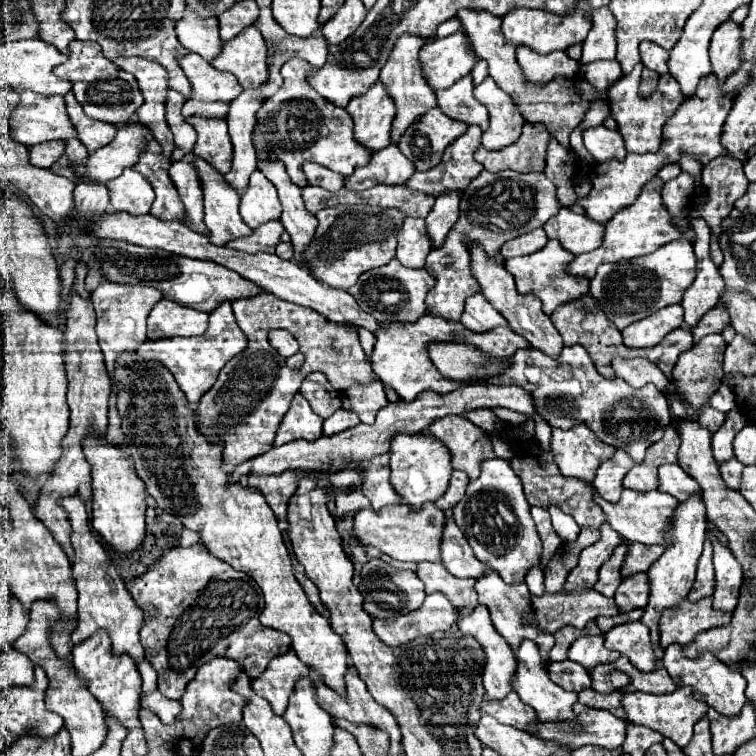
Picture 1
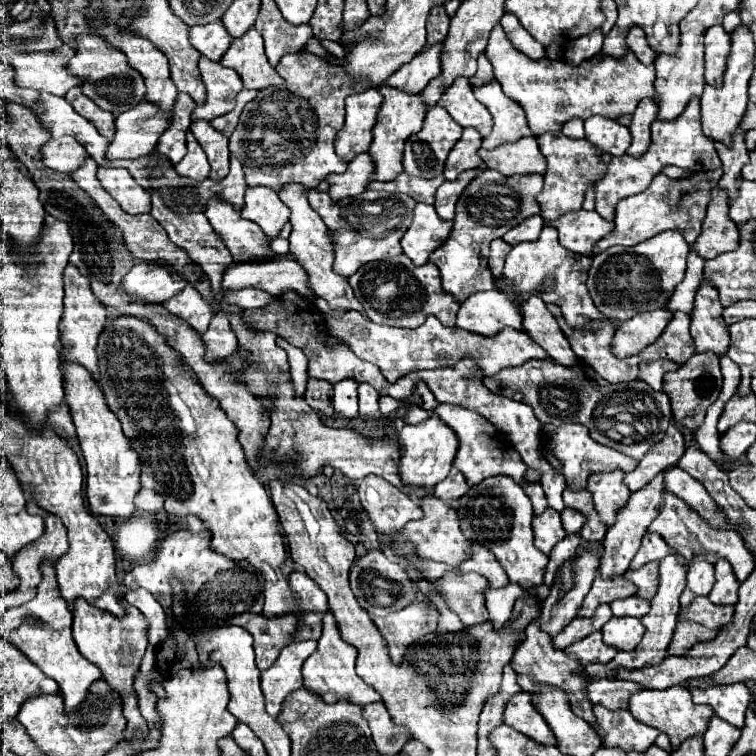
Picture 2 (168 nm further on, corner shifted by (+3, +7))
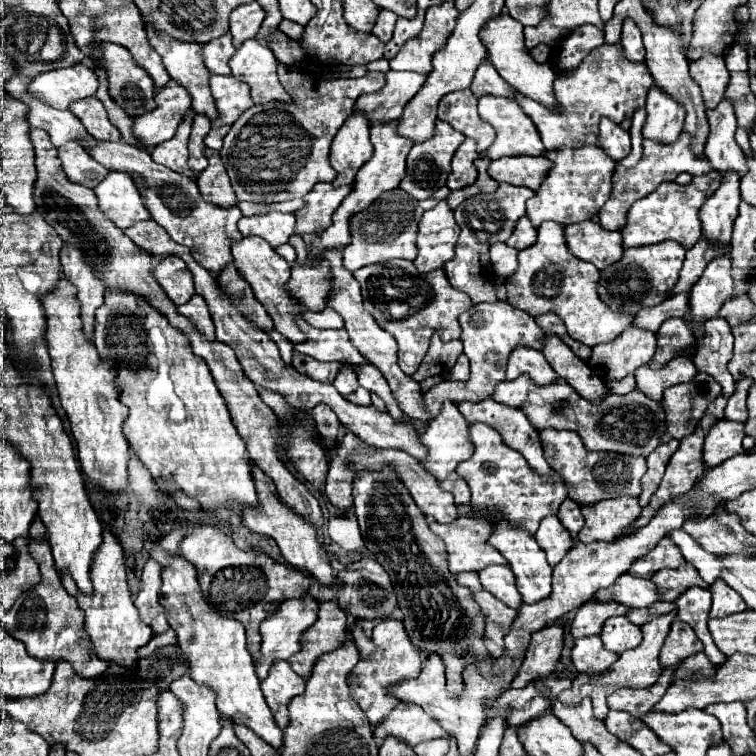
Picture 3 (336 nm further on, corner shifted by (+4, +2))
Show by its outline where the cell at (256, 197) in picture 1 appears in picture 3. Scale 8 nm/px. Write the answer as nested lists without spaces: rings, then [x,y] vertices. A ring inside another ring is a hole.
[[[270,212],[252,218],[240,218],[238,230],[242,236],[260,236],[272,248],[278,248],[286,244],[288,238],[294,234],[294,224],[296,224],[294,214]]]

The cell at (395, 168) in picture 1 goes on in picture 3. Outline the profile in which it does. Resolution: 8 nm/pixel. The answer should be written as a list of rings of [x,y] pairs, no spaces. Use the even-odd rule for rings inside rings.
[[[320,182],[316,184],[306,196],[304,206],[294,212],[296,216],[296,228],[294,232],[298,236],[304,234],[318,234],[318,230],[326,230],[332,224],[334,210],[342,204],[342,200],[350,194],[352,186],[340,186],[334,188],[332,184]]]

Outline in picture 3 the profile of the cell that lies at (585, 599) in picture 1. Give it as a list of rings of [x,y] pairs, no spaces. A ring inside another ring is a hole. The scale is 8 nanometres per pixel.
[[[622,574],[616,580],[616,584],[612,584],[610,588],[598,590],[596,600],[602,600],[602,602],[616,600],[616,602],[620,602],[624,606],[646,608],[646,606],[652,606],[654,602],[660,602],[660,594],[658,594],[656,584],[652,580]]]

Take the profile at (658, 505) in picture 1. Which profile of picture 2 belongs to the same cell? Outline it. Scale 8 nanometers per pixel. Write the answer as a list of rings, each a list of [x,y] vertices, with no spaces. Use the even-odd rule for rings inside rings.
[[[663,491],[663,507],[659,509],[657,517],[653,519],[653,523],[647,529],[649,533],[659,533],[665,543],[675,549],[679,555],[683,555],[687,561],[691,561],[691,557],[703,553],[707,557],[707,561],[715,563],[719,557],[725,557],[733,571],[735,577],[739,581],[745,581],[749,577],[749,573],[755,569],[755,557],[751,557],[751,553],[747,553],[747,547],[743,545],[743,539],[739,537],[737,531],[729,531],[729,529],[715,529],[713,525],[709,525],[703,517],[699,517],[699,513],[695,509],[691,509],[681,497],[677,497],[675,493]]]

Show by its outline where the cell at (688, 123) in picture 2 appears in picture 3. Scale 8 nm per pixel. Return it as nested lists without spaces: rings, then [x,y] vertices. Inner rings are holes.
[[[686,132],[674,144],[656,144],[652,140],[644,140],[642,160],[634,168],[616,166],[614,176],[612,176],[612,194],[610,194],[608,202],[602,206],[602,210],[598,212],[600,226],[604,230],[622,230],[626,226],[626,214],[628,214],[630,206],[636,200],[644,198],[646,194],[654,192],[658,188],[658,184],[662,184],[662,182],[674,182],[676,176],[682,174],[682,172],[688,172],[688,174],[696,176],[696,174],[708,174],[710,170],[712,170],[710,162],[694,158],[694,154],[690,150],[690,136]]]

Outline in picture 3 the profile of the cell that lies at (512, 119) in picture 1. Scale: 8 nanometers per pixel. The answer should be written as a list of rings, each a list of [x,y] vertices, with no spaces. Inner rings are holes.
[[[482,96],[478,100],[478,112],[480,112],[482,120],[492,124],[496,130],[496,140],[486,150],[486,156],[490,156],[492,160],[498,160],[504,156],[542,156],[544,154],[546,148],[540,140],[540,134],[536,130],[534,122],[524,114],[524,110],[514,100],[496,98],[496,96]]]

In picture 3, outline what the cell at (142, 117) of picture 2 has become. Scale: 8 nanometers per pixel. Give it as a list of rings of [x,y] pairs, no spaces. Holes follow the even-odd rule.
[[[170,80],[162,90],[158,90],[158,108],[150,116],[134,118],[134,134],[142,146],[154,148],[160,142],[170,140],[176,128],[190,110],[190,94],[178,82]]]

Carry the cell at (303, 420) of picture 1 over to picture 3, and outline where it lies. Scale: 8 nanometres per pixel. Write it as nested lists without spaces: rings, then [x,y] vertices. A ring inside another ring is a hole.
[[[270,330],[270,332],[268,332],[268,336],[278,344],[280,354],[282,354],[282,360],[286,360],[286,364],[290,364],[290,360],[292,360],[292,350],[294,350],[292,342],[290,342],[290,340],[286,340],[278,330]]]

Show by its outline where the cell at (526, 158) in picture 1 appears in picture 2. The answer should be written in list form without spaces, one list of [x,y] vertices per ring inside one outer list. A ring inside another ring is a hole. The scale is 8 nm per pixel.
[[[523,137],[515,143],[503,143],[491,151],[479,149],[479,157],[489,169],[495,169],[503,175],[515,173],[545,173],[545,157],[539,151],[537,137]]]

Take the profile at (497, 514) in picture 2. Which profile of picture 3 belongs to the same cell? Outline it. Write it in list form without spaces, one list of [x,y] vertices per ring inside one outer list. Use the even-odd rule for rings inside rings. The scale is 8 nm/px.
[[[496,520],[496,528],[494,528],[494,534],[490,538],[490,544],[508,560],[512,572],[516,574],[516,580],[518,580],[518,590],[522,594],[522,600],[524,604],[534,604],[534,602],[540,602],[544,598],[548,598],[552,594],[552,586],[550,586],[550,580],[552,580],[552,568],[550,564],[546,562],[546,556],[544,552],[540,550],[540,546],[536,544],[536,540],[522,528],[514,528],[510,526],[506,520]]]

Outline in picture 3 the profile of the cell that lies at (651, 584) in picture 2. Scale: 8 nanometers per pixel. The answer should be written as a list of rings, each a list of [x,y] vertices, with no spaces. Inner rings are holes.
[[[684,564],[678,570],[660,570],[652,576],[652,580],[656,582],[658,592],[662,594],[662,600],[668,602],[674,602],[680,594],[684,594],[692,586],[708,588],[708,584],[700,578],[700,574],[690,564]]]

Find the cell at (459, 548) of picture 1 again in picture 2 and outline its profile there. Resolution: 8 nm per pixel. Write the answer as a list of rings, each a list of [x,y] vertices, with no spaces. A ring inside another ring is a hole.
[[[473,543],[471,545],[471,553],[469,557],[459,565],[459,571],[461,573],[469,573],[469,571],[475,571],[479,575],[483,575],[491,587],[505,587],[509,581],[507,581],[507,575],[503,573],[501,565],[497,563],[495,555],[489,553],[489,549],[485,549],[483,545],[477,545]]]

